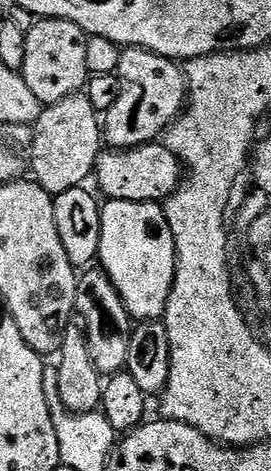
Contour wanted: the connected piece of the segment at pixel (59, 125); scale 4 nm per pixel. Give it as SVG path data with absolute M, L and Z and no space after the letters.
M83 93L63 97L61 101L44 108L31 127L33 148L27 154L32 178L47 194L56 197L67 189L88 184L97 170L97 158L103 150L103 123Z

